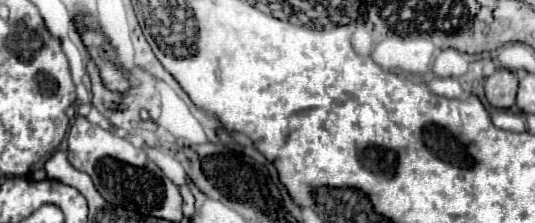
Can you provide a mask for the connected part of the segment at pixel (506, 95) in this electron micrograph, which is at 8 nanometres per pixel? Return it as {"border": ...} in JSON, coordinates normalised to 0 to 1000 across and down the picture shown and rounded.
{"border":[[[929,314],[907,368],[907,430],[921,484],[955,484],[966,422],[966,341],[955,314]]]}

